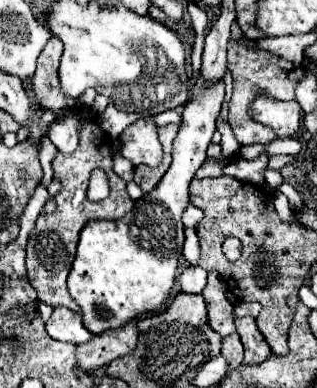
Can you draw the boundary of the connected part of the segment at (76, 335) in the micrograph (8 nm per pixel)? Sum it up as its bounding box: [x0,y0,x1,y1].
[45,309,93,343]

